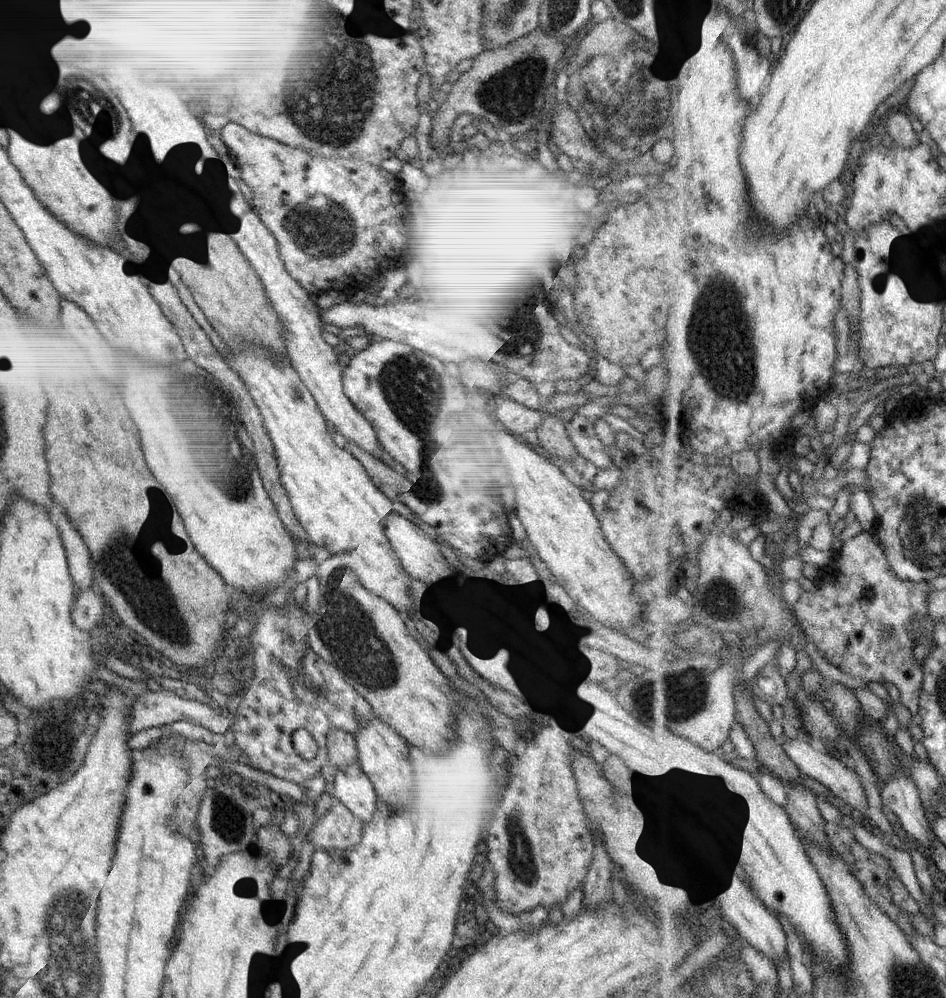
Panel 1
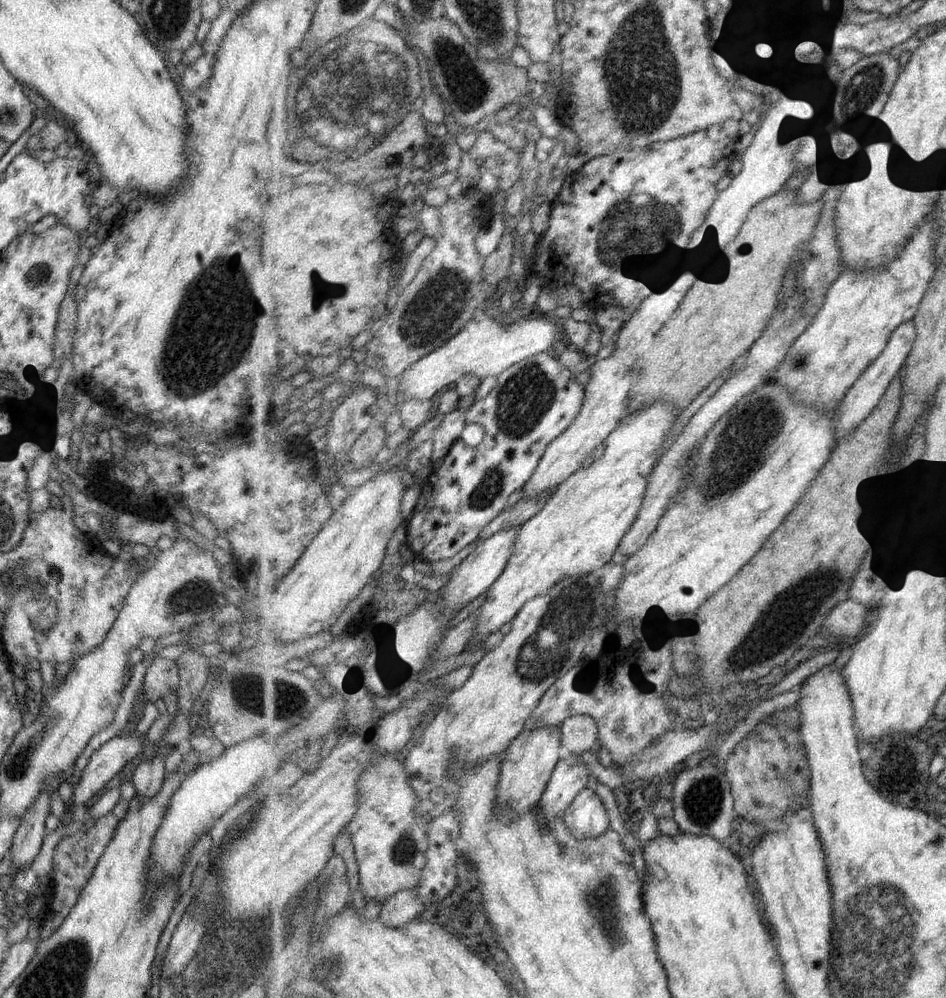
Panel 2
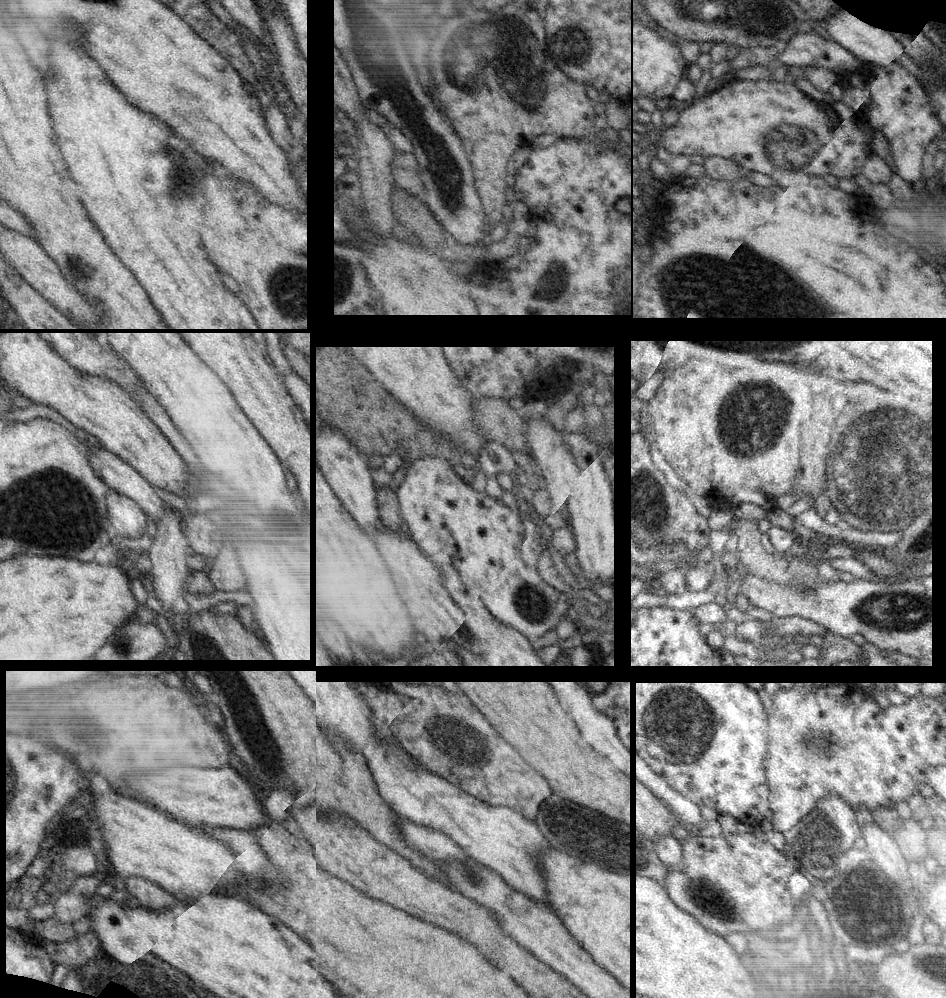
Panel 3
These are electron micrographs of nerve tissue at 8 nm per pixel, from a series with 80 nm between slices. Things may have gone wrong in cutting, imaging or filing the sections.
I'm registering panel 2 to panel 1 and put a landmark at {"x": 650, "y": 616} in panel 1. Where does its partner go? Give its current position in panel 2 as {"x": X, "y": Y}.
{"x": 274, "y": 615}

